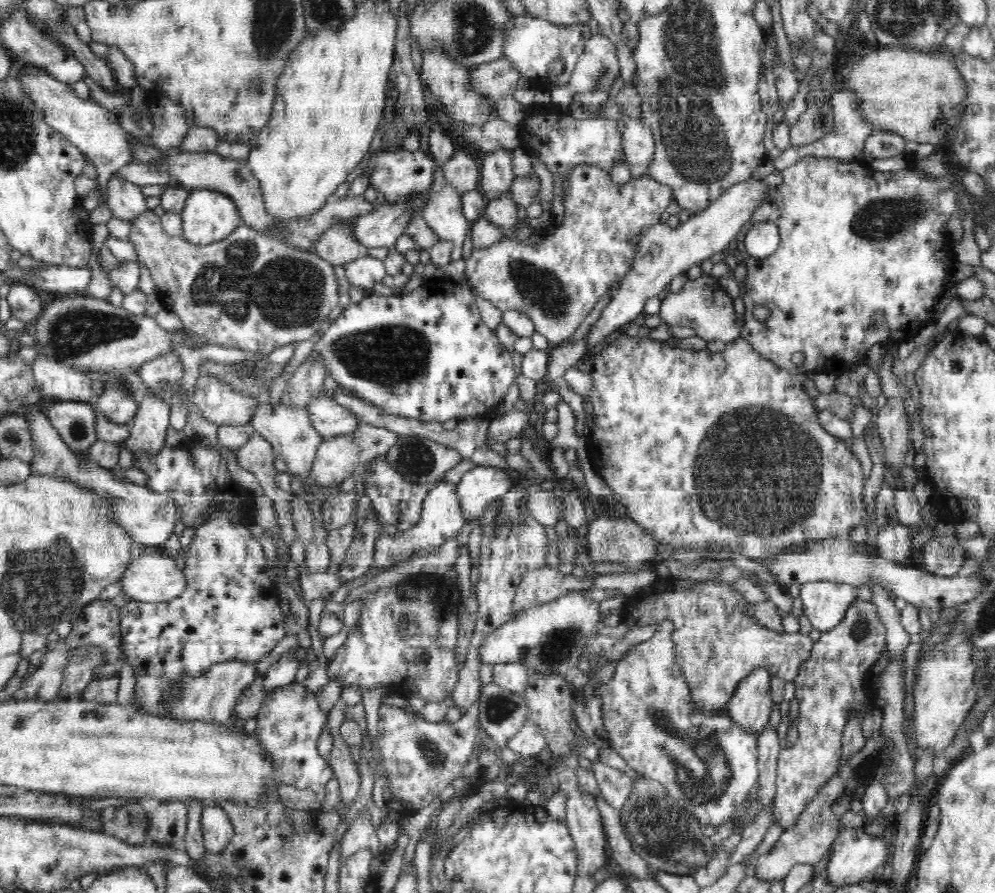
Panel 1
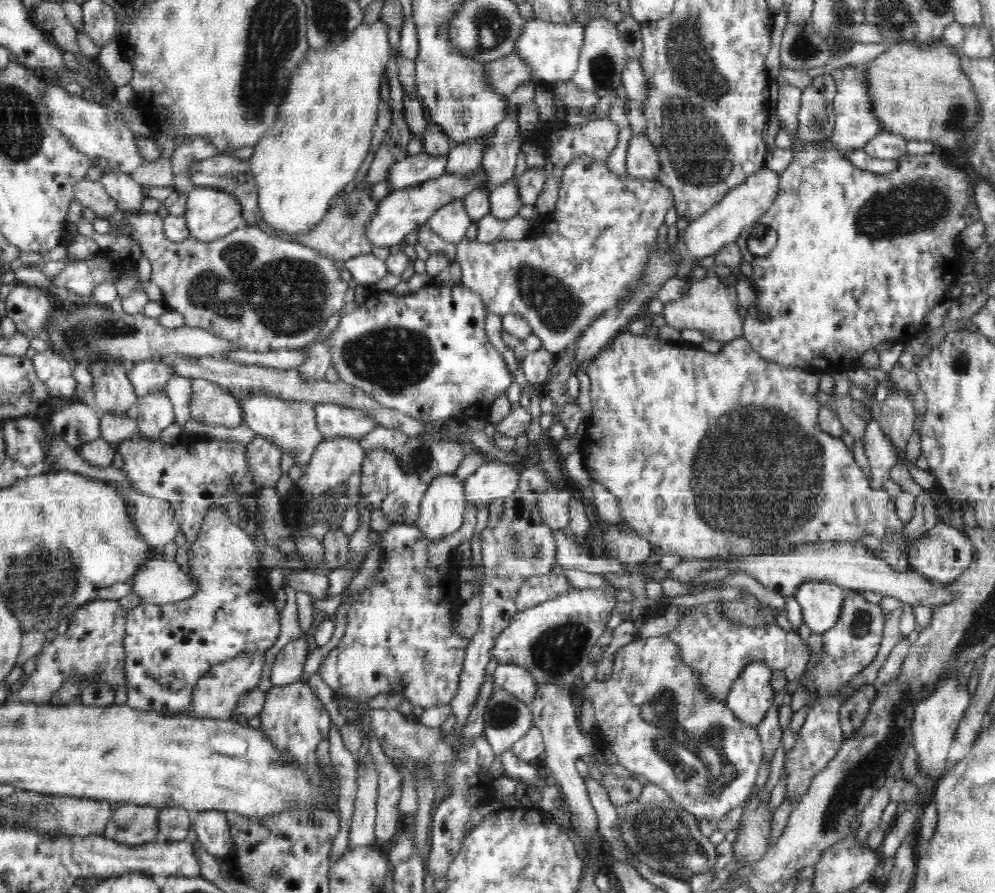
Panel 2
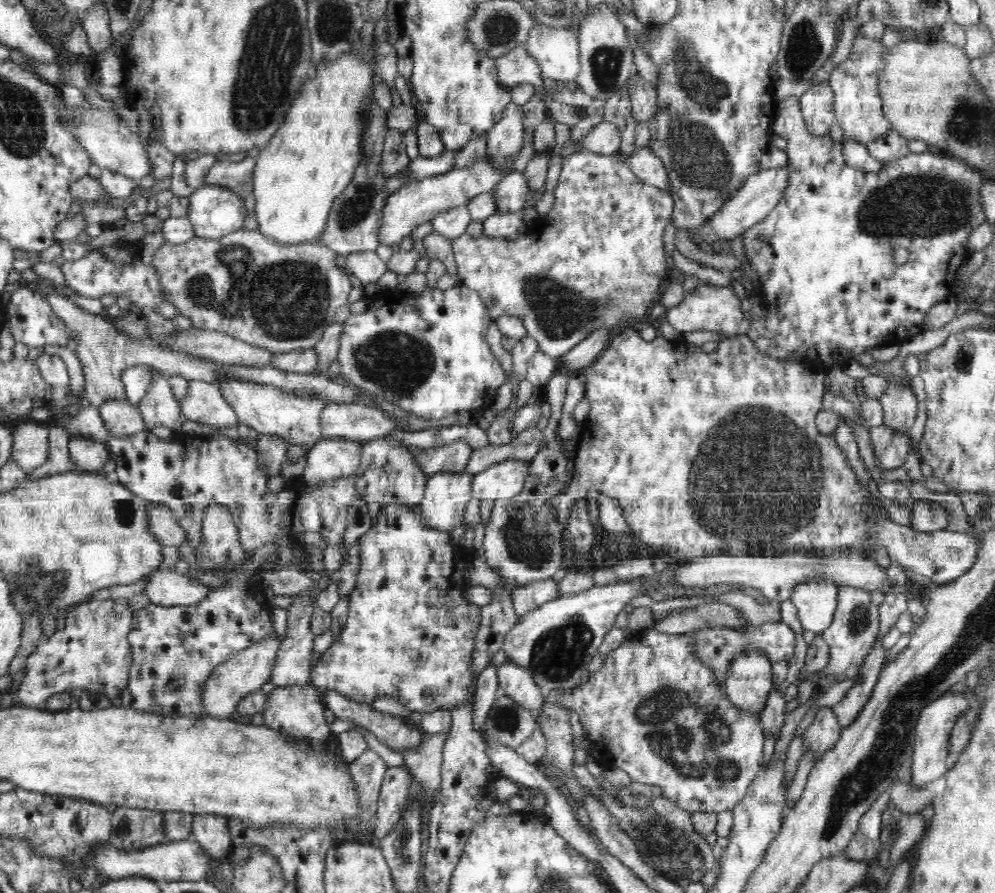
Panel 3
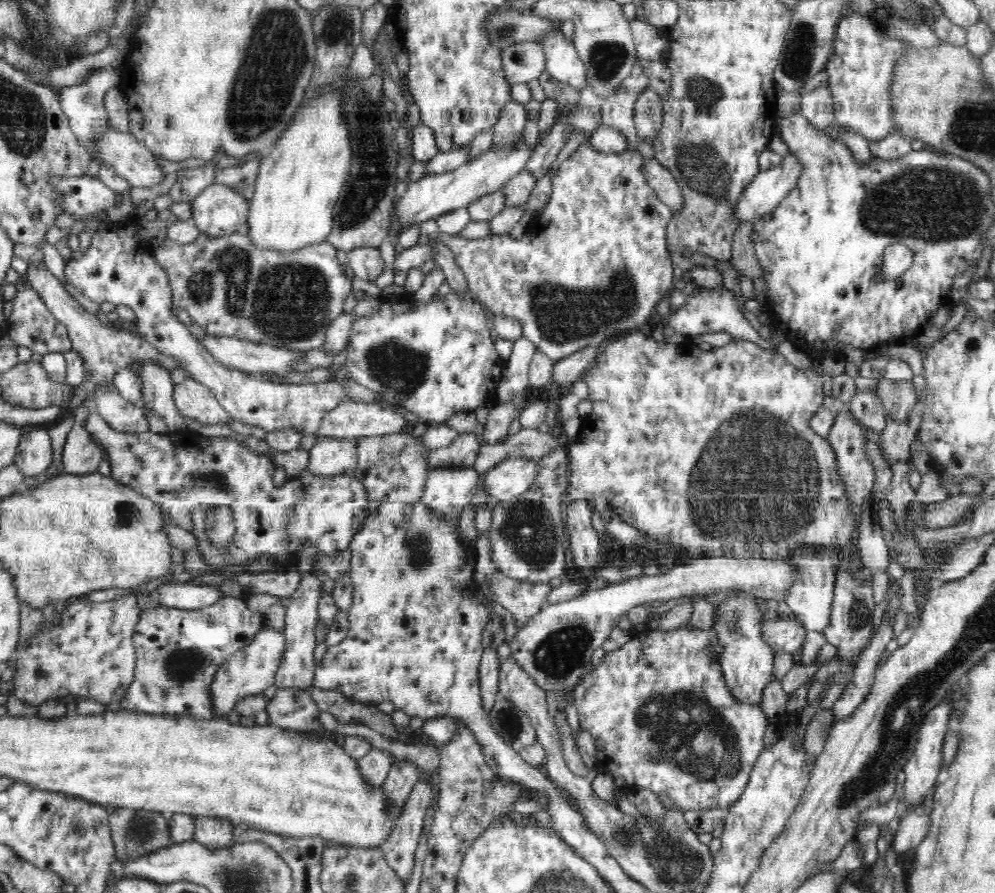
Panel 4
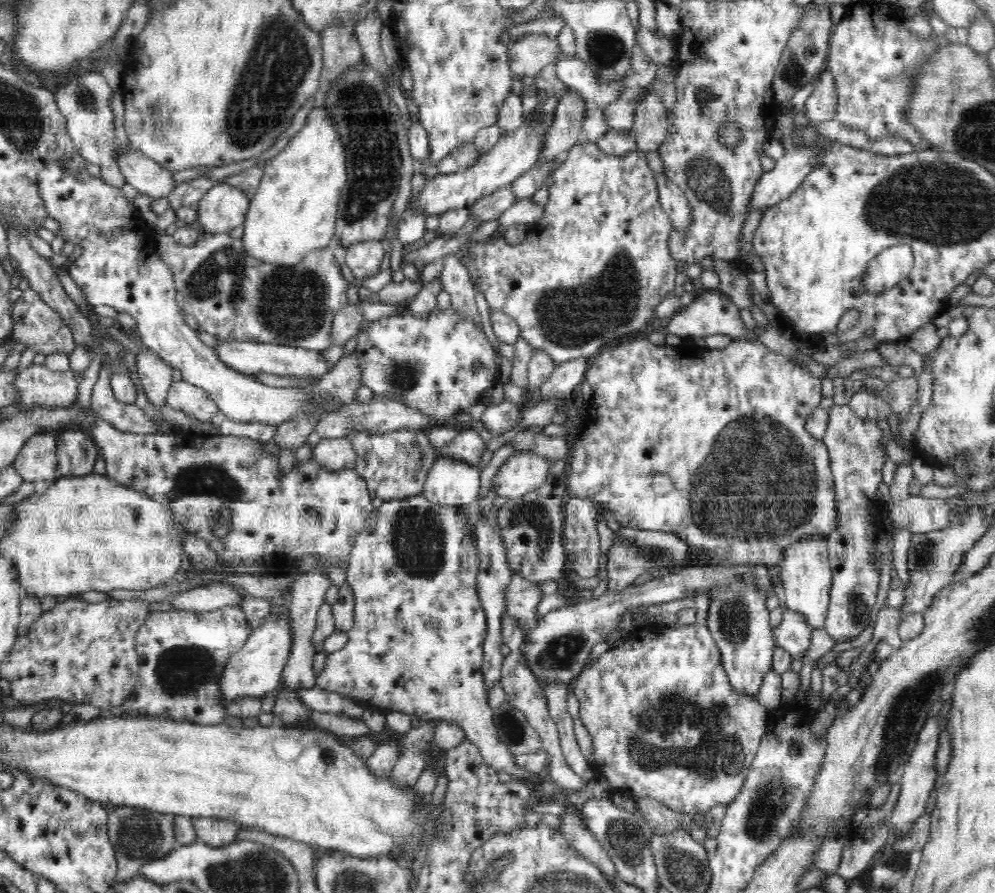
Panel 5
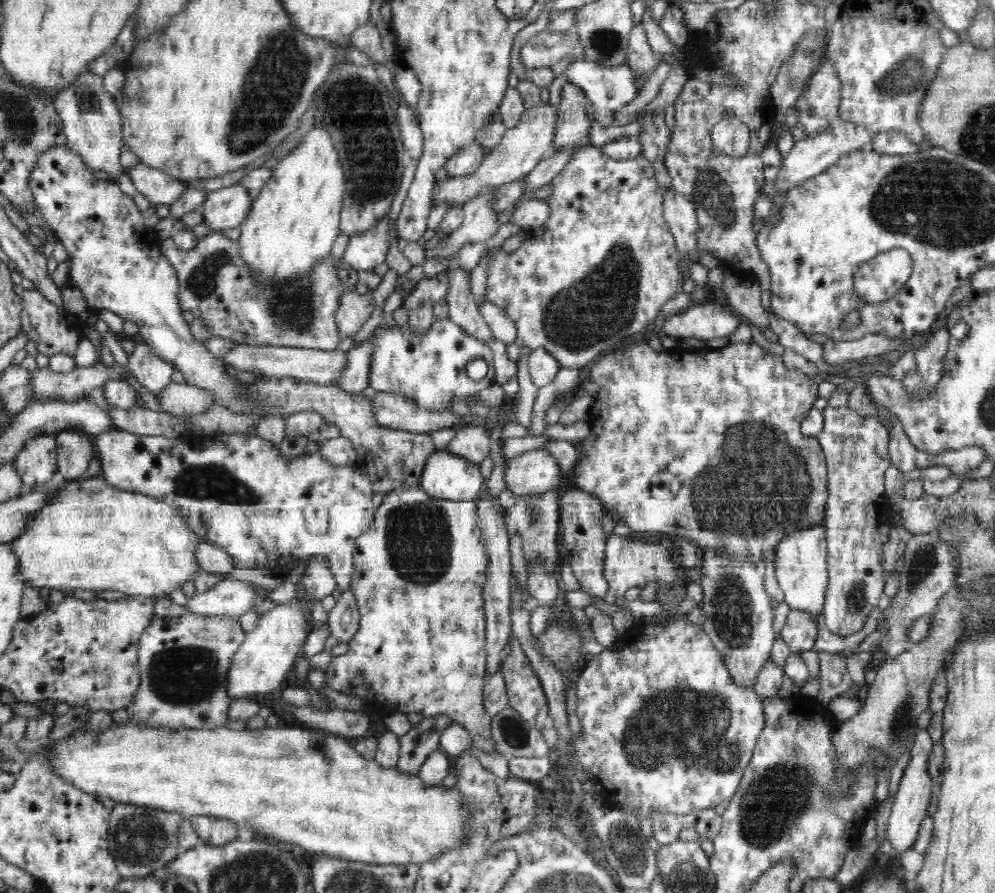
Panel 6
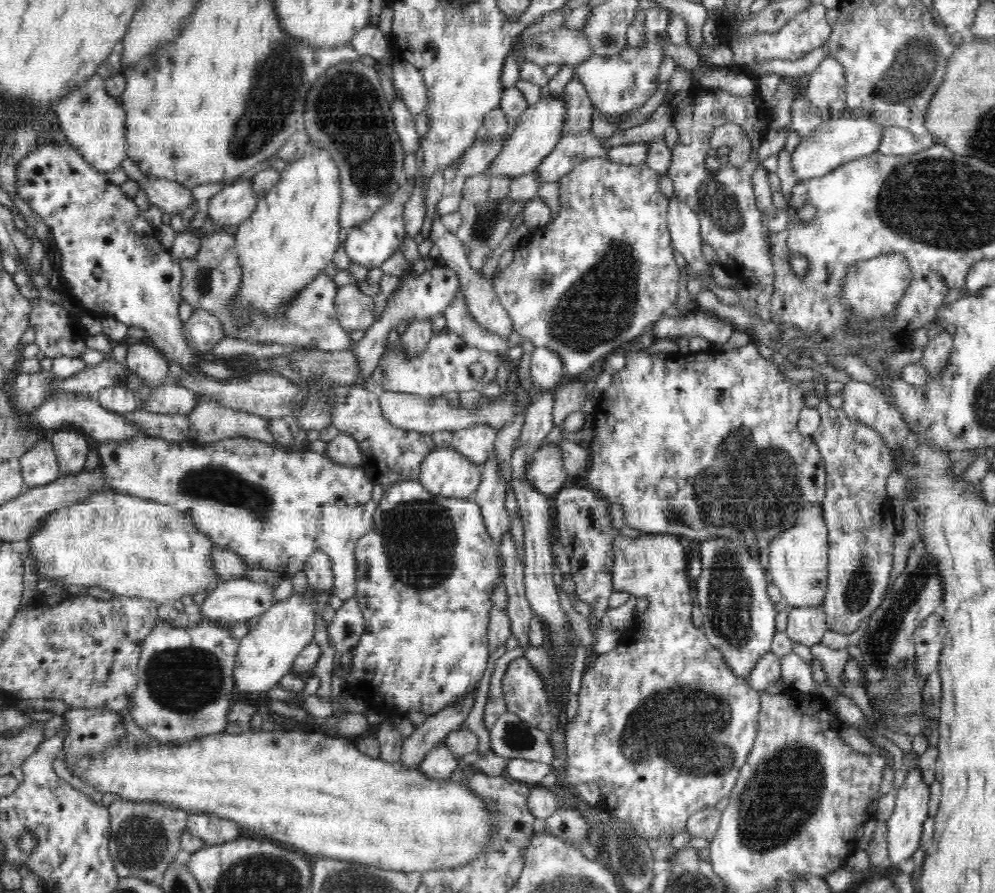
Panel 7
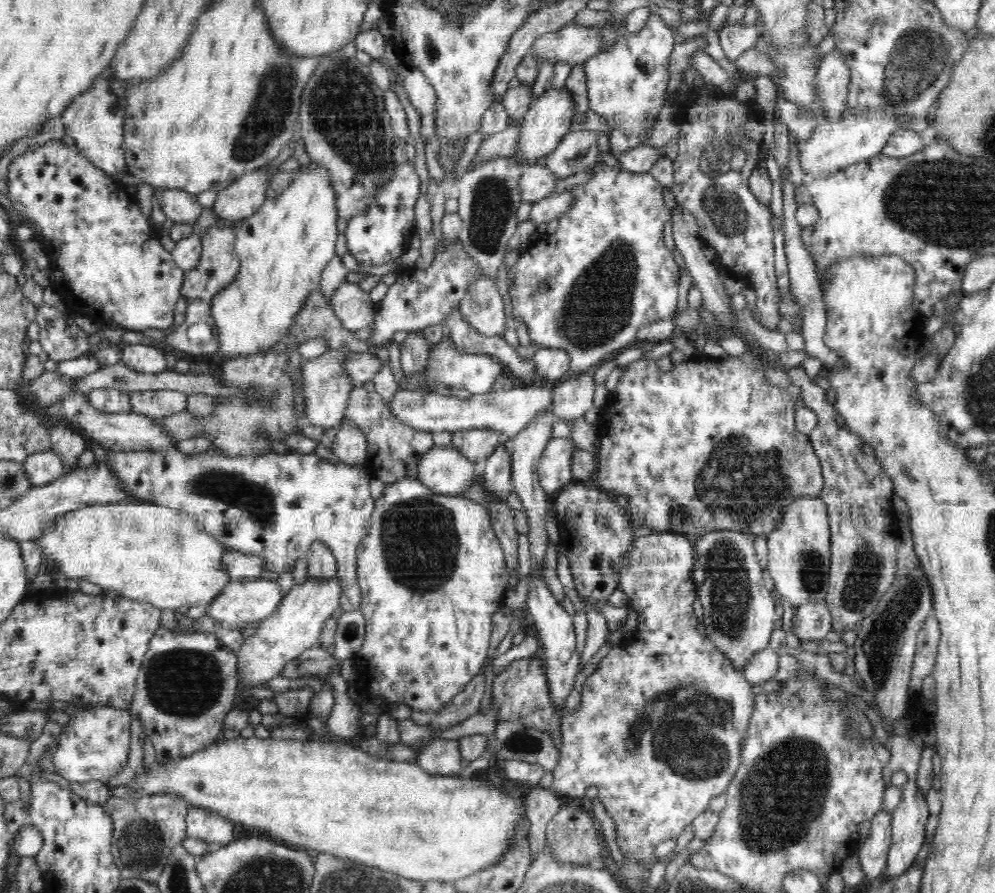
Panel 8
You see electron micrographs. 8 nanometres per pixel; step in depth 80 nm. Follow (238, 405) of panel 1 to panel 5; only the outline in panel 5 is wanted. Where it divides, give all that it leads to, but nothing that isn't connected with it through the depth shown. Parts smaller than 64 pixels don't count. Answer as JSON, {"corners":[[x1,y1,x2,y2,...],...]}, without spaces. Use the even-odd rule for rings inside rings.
{"corners":[[184,379,173,381,168,389,166,404,202,422,216,422,222,416,219,406,207,390,194,386]]}

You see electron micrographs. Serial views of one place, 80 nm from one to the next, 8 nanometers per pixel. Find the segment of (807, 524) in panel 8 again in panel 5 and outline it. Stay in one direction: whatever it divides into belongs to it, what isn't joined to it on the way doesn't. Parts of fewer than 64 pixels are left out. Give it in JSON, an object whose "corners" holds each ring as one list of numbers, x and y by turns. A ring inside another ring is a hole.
{"corners":[[823,536,804,538,786,548,786,556,778,565,780,579,786,593,787,609,798,612,814,629,823,628,830,604,830,590,833,581,830,569,827,540]]}

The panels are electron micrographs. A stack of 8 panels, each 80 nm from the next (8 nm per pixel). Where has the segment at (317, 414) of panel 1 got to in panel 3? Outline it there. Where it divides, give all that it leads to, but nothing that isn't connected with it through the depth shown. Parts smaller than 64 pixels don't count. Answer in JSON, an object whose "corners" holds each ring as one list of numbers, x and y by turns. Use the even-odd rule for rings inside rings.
{"corners":[[330,403,320,416,324,439,343,438,359,442,386,437,399,428,378,407,360,403]]}

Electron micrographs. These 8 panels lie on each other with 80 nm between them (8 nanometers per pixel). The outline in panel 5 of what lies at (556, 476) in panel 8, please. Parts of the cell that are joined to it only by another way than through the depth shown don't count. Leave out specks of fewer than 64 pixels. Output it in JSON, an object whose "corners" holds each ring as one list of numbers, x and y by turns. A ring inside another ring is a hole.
{"corners":[[524,451,510,456,492,478,495,492,513,501,540,488,550,476,549,459]]}

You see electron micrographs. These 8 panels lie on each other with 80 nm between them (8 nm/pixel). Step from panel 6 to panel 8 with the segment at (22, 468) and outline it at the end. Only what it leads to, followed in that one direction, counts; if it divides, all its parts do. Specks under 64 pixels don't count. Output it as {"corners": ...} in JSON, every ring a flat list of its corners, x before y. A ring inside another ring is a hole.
{"corners":[[52,450,30,454,24,460,24,467,32,486,42,486,54,482,69,470,64,467,62,459]]}

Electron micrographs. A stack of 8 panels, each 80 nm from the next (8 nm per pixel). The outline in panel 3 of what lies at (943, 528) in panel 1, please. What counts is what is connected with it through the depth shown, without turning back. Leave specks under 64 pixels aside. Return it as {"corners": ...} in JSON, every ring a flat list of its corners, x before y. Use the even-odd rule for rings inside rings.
{"corners":[[623,329,618,331,608,341,606,348,594,359,594,362,581,371,585,383,585,397,590,401,590,414,585,420,580,437,577,438,576,451,573,457,570,484,565,492,554,496,552,511,556,521,564,528,567,526,571,507,577,499,585,498,585,493,594,488,604,496,618,500,622,512,631,532,638,535,642,542,650,544,656,550,668,550,670,556,676,559,694,560,708,558,714,555,730,556,781,556,787,553,800,551,822,550,823,548,850,548,874,536,884,547,890,561,898,563,902,568,907,568,909,574,930,585,949,583,960,578,970,571,978,559,979,540,964,534,947,530,916,531,910,527,901,526,886,517,884,500,879,503,874,501,874,495,866,486,857,483,857,473,846,460,843,450,838,446,833,436,822,434,816,426,815,418,821,409,822,396,824,396,824,370,816,370,806,366,803,362,783,361,761,353,748,335,725,338,713,352,702,351,700,345,688,343,682,339,670,341,665,337,656,337,652,341,642,339,636,329]]}

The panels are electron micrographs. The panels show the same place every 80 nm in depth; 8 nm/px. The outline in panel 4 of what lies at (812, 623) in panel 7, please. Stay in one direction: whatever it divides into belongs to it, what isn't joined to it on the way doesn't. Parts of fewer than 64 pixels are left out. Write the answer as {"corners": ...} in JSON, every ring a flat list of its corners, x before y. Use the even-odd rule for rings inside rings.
{"corners":[[794,614,774,621,764,621,762,637,768,641,772,652,784,651,790,654,803,648,807,630]]}

